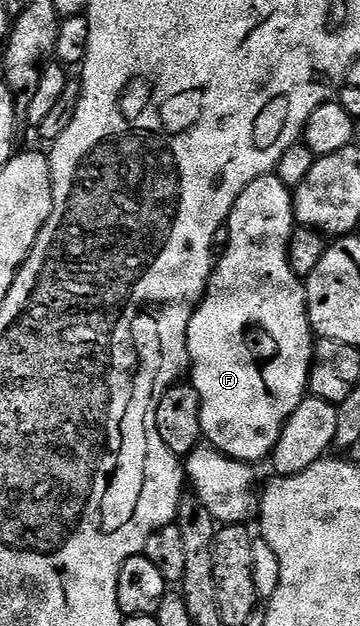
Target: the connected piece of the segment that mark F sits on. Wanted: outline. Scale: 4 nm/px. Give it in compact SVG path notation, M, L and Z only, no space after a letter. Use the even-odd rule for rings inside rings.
M268 174L249 182L237 198L237 202L231 211L231 217L227 219L225 225L225 236L227 232L227 249L223 252L223 257L218 257L214 265L211 278L207 282L207 293L203 296L198 308L195 309L193 318L189 322L189 334L187 335L187 358L189 361L189 382L197 390L201 398L201 426L206 443L224 452L229 458L242 460L244 464L252 466L258 465L258 460L263 460L273 452L274 472L278 477L292 476L297 473L306 473L307 468L311 467L329 448L334 445L337 432L338 407L324 399L317 399L307 396L309 392L309 381L311 378L311 361L315 358L316 337L311 331L309 314L307 313L307 289L304 281L300 277L291 273L289 258L287 257L287 247L291 241L291 234L295 231L295 202L292 189L281 182L281 178L274 174Z

